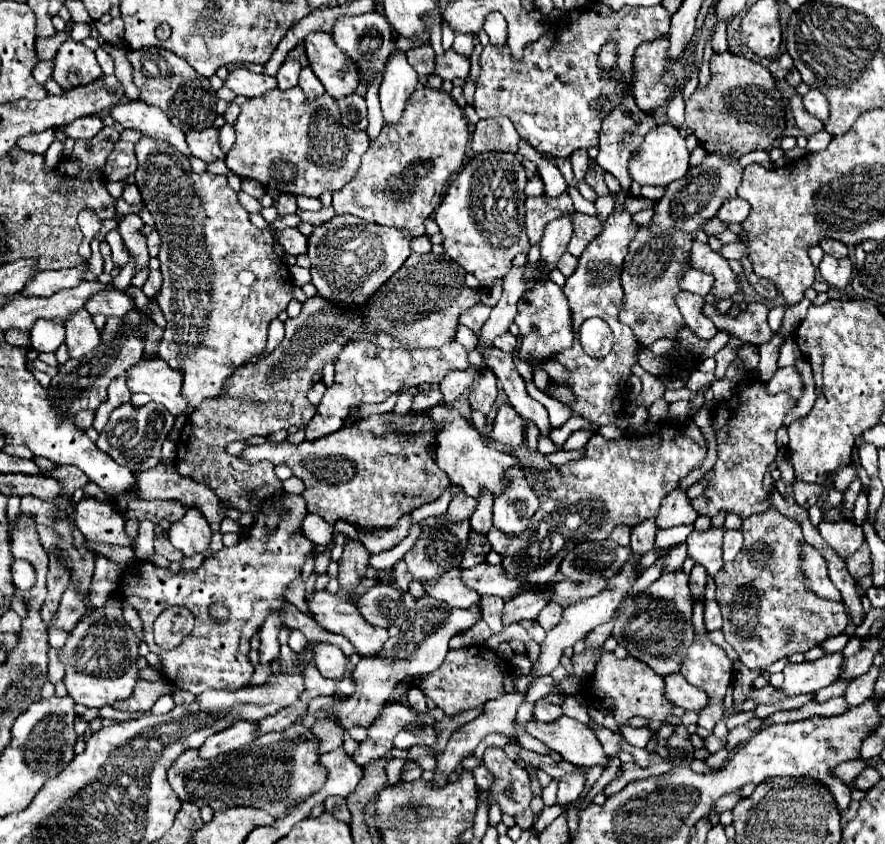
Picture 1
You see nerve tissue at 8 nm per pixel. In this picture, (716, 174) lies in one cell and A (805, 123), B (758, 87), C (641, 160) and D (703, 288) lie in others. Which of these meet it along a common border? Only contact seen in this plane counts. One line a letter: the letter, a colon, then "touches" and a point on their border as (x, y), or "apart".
A: apart
B: touches (723, 156)
C: touches (678, 179)
D: touches (680, 279)

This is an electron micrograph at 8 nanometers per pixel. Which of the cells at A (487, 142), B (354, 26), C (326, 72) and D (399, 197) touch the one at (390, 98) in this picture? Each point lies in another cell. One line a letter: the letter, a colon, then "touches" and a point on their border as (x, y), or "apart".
A: apart
B: touches (388, 59)
C: apart
D: touches (403, 108)

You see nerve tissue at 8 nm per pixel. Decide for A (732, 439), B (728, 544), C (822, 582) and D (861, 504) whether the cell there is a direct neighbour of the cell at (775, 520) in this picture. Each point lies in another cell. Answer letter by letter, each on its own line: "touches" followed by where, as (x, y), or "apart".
A: touches (756, 513)
B: touches (740, 549)
C: touches (807, 579)
D: apart

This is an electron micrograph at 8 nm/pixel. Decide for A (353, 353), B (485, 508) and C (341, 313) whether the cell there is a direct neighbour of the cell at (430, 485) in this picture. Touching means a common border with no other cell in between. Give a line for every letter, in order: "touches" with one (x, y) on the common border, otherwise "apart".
A: touches (325, 435)
B: apart
C: touches (257, 461)

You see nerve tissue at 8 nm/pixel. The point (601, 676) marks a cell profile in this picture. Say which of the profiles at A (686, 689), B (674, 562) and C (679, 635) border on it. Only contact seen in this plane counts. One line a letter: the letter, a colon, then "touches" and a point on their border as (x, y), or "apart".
A: touches (664, 694)
B: apart
C: touches (646, 664)

